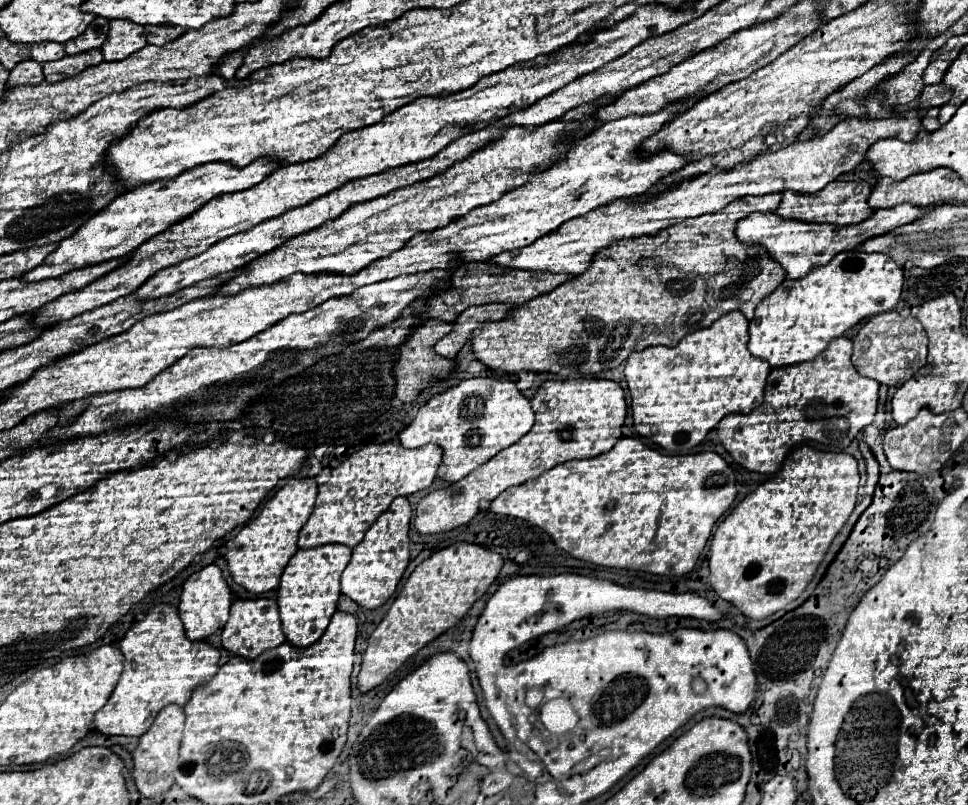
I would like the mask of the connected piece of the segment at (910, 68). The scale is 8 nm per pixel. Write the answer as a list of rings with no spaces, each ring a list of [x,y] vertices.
[[[920,54],[916,56],[914,62],[910,62],[906,68],[902,68],[902,72],[898,72],[898,76],[892,76],[886,84],[882,84],[882,90],[886,90],[888,98],[886,104],[896,106],[896,104],[908,104],[912,102],[924,88],[922,84],[922,72],[928,66],[930,56],[928,54]]]

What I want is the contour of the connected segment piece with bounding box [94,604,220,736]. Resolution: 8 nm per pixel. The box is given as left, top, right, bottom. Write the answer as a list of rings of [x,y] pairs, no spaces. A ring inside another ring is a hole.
[[[158,604],[142,622],[132,626],[120,642],[120,650],[126,658],[124,672],[108,702],[94,716],[96,730],[102,734],[142,736],[164,706],[184,706],[192,692],[218,672],[220,660],[218,648],[186,638],[178,610],[170,604]]]

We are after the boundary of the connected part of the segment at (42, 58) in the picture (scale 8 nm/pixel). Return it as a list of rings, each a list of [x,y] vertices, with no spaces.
[[[58,42],[32,44],[32,46],[30,46],[30,52],[32,52],[32,60],[36,60],[36,62],[40,62],[40,64],[46,64],[46,62],[50,62],[50,60],[60,60],[62,56],[66,56],[64,44],[58,44]]]

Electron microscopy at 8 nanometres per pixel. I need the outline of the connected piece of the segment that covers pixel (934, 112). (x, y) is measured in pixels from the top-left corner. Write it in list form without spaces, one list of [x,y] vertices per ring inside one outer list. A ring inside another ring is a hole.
[[[928,108],[926,110],[926,114],[924,114],[924,118],[922,118],[922,126],[926,128],[926,130],[938,130],[940,128],[940,122],[938,122],[938,112],[940,112],[940,108]]]

